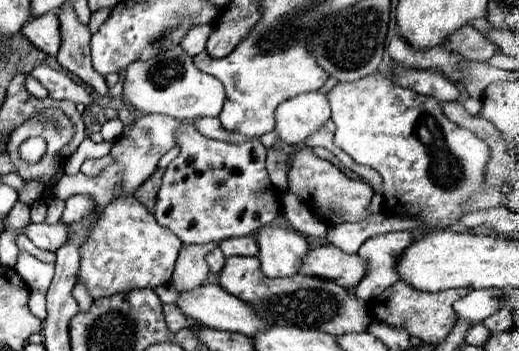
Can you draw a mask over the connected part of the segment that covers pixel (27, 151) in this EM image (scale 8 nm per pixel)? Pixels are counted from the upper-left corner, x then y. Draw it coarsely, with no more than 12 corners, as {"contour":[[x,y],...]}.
{"contour":[[42,137],[26,139],[19,147],[22,160],[38,163],[46,151]]}

